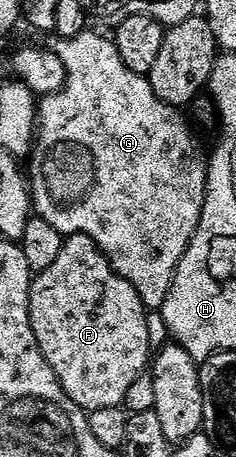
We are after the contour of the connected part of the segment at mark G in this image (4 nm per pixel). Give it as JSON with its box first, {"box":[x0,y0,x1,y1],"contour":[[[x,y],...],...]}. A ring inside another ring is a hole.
{"box":[27,30,209,310],"contour":[[[86,30],[70,40],[57,38],[54,41],[51,44],[52,50],[55,54],[59,54],[59,58],[63,58],[67,78],[65,85],[55,94],[44,97],[37,109],[37,138],[31,153],[33,165],[27,168],[29,191],[33,194],[33,206],[36,215],[43,217],[47,222],[51,222],[51,226],[55,226],[55,230],[59,230],[64,237],[75,234],[90,236],[104,252],[105,257],[109,259],[110,266],[123,278],[127,278],[127,282],[131,282],[131,286],[135,286],[135,290],[146,309],[159,310],[171,290],[175,270],[179,266],[179,262],[199,226],[199,218],[203,214],[205,195],[209,185],[207,152],[201,149],[201,144],[197,141],[196,134],[193,133],[194,125],[187,119],[186,113],[180,108],[172,108],[167,102],[158,98],[151,90],[146,77],[127,70],[123,58],[119,58],[116,43],[110,37],[108,40],[105,36],[96,36],[92,30]]]}

